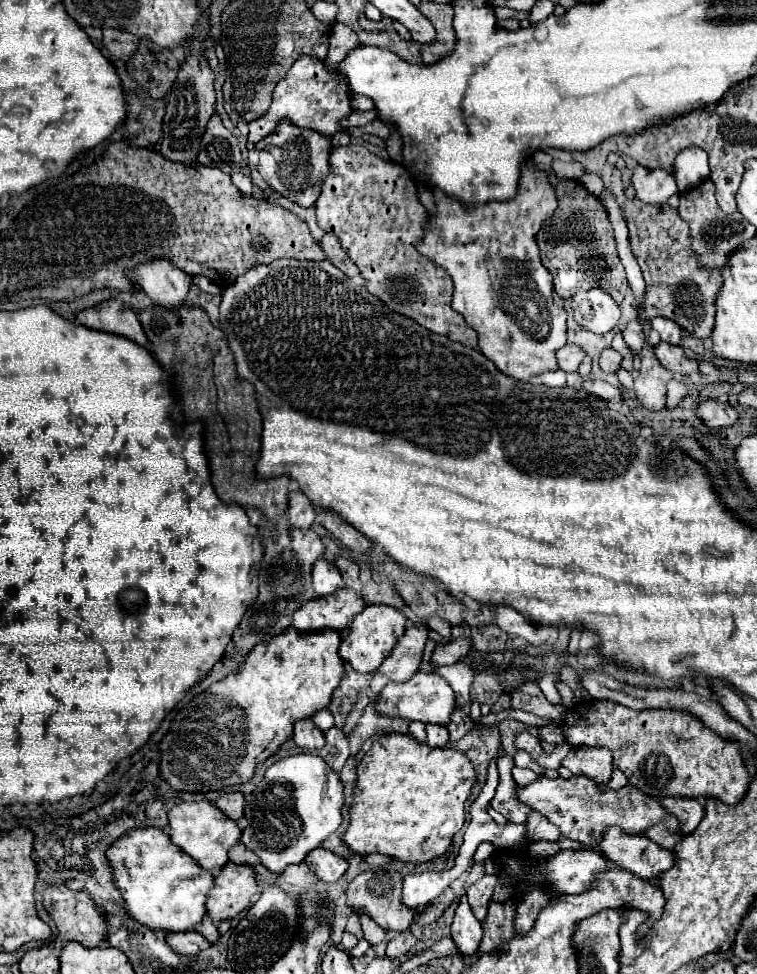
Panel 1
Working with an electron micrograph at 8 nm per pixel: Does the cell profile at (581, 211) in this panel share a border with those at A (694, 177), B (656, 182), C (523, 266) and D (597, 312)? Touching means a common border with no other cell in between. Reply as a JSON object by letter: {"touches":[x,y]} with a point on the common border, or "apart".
{"A":"apart","B":"apart","C":{"touches":[538,245]},"D":{"touches":[595,288]}}

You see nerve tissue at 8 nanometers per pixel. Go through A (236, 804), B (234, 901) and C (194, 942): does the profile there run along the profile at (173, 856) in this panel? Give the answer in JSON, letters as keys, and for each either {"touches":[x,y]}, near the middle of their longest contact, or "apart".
{"A":"apart","B":{"touches":[208,894]},"C":{"touches":[180,931]}}

